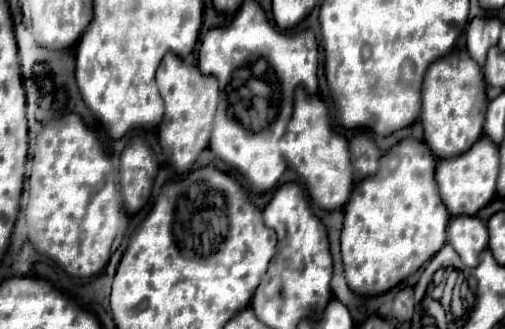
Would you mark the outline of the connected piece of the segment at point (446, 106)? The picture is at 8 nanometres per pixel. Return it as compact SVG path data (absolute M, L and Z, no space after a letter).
M453 51L429 65L423 81L423 109L419 121L423 125L425 143L433 149L435 157L449 159L471 149L481 137L485 109L487 95L481 67L469 57L467 51Z

